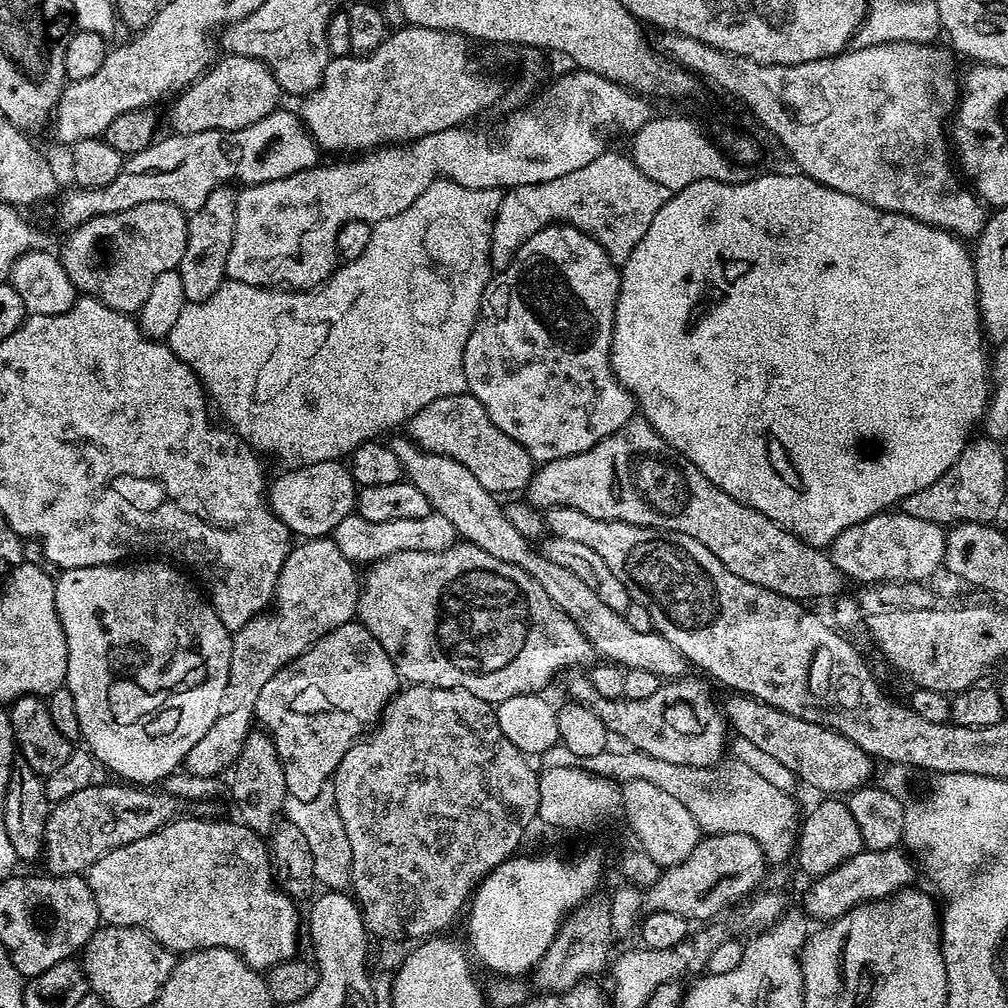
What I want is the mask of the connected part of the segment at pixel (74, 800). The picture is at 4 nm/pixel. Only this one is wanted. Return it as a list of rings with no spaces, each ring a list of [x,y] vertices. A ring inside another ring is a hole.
[[[93,782],[90,786],[86,786],[86,790],[78,790],[78,794],[70,794],[70,798],[66,798],[65,800],[57,800],[55,803],[51,805],[50,811],[48,813],[48,821],[46,822],[46,830],[44,831],[44,851],[42,853],[42,865],[44,864],[43,871],[50,876],[78,876],[84,873],[87,873],[88,869],[91,868],[93,862],[98,858],[102,858],[105,854],[107,854],[110,850],[114,850],[115,848],[121,848],[122,846],[126,846],[130,842],[138,842],[138,838],[146,838],[150,834],[154,834],[158,831],[159,828],[165,828],[166,825],[172,823],[174,820],[179,820],[181,817],[185,816],[188,818],[212,818],[217,815],[216,808],[212,804],[207,804],[204,800],[183,800],[180,796],[175,796],[172,792],[156,792],[160,790],[153,790],[148,786],[133,786],[127,782],[112,782],[116,784],[100,784],[101,782]]]

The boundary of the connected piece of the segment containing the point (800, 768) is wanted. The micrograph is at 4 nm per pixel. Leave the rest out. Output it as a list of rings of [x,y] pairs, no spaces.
[[[732,694],[729,697],[728,701],[723,701],[722,711],[731,731],[733,728],[750,747],[800,776],[802,783],[824,792],[820,794],[851,794],[871,781],[868,779],[872,776],[873,757],[868,756],[862,746],[850,742],[850,738],[832,728],[794,718],[794,714],[786,714],[752,696]]]

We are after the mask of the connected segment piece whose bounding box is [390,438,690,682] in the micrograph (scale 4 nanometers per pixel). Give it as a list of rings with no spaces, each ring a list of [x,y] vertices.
[[[403,439],[391,441],[390,447],[398,458],[401,473],[411,484],[418,486],[422,494],[426,494],[432,510],[449,520],[461,541],[486,550],[486,554],[494,554],[494,558],[502,562],[510,562],[526,570],[526,574],[530,574],[538,582],[538,586],[542,586],[542,590],[550,594],[554,606],[561,608],[576,623],[578,630],[586,634],[597,657],[625,670],[646,670],[668,682],[681,679],[687,673],[684,671],[689,671],[689,662],[680,653],[678,646],[674,646],[655,630],[650,634],[638,634],[638,630],[624,621],[621,613],[610,610],[610,606],[606,606],[606,602],[598,598],[590,585],[582,582],[578,574],[571,572],[567,563],[560,562],[560,565],[556,565],[542,553],[535,552],[532,549],[535,548],[533,541],[523,537],[507,520],[501,502],[499,504],[496,501],[499,499],[487,492],[482,482],[478,482],[478,478],[474,478],[474,474],[470,474],[470,470],[466,470],[462,462],[454,462],[454,458],[427,452],[413,444],[411,439]]]

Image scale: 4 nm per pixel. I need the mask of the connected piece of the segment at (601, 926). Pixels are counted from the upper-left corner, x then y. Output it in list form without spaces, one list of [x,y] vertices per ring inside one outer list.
[[[596,899],[585,900],[575,912],[569,912],[564,917],[554,942],[550,942],[546,954],[540,959],[531,975],[530,979],[536,983],[537,993],[571,992],[579,985],[576,984],[579,980],[594,975],[604,963],[604,967],[609,963],[608,951],[611,950],[614,940],[611,930],[611,906],[607,899]]]

